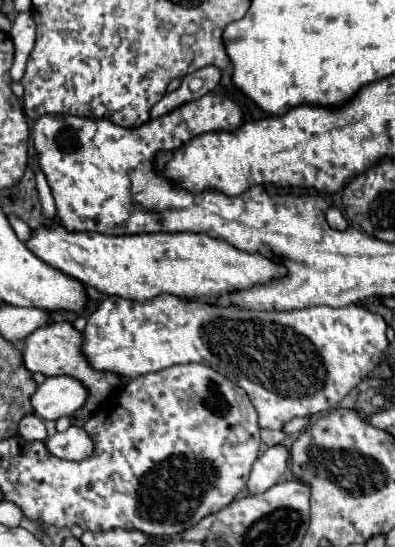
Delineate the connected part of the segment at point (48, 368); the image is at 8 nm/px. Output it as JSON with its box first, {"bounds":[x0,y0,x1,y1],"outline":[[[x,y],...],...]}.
{"bounds":[22,322,120,426],"outline":[[[56,322],[56,324],[48,324],[44,328],[36,328],[32,334],[28,334],[28,338],[24,340],[24,348],[22,348],[22,362],[26,366],[26,370],[40,372],[44,376],[72,376],[76,380],[80,380],[86,390],[88,390],[88,400],[86,404],[76,410],[70,420],[74,426],[84,426],[90,418],[90,410],[98,406],[98,402],[102,402],[110,390],[118,388],[120,378],[114,376],[112,372],[94,372],[94,368],[90,368],[90,364],[86,364],[86,360],[82,360],[82,352],[78,352],[78,344],[82,344],[82,334],[74,330],[72,324],[68,322]]]}

